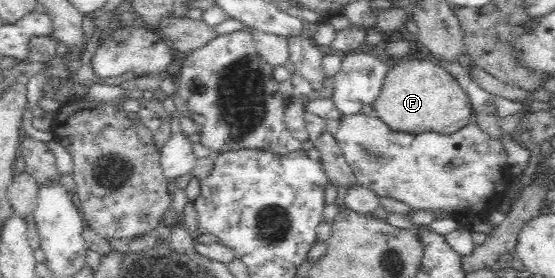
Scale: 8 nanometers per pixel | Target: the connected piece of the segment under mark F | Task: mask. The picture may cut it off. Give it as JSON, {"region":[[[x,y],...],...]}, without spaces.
{"region":[[[418,51],[391,63],[380,94],[371,105],[373,114],[393,131],[413,134],[434,131],[451,135],[472,119],[469,96],[458,85],[455,77]]]}

